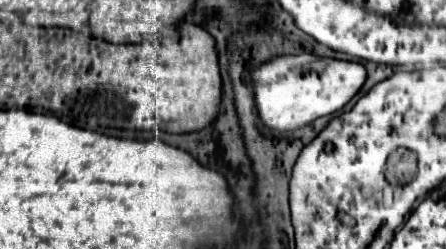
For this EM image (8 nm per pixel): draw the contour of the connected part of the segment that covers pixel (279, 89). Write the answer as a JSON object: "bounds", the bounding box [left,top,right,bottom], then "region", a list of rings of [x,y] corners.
{"bounds":[251,54,367,132],"region":[[[299,54],[273,58],[271,62],[259,66],[251,78],[255,84],[255,104],[261,122],[273,130],[285,132],[341,110],[365,84],[367,70],[361,62]]]}

